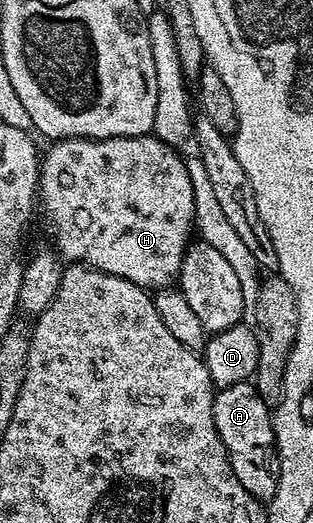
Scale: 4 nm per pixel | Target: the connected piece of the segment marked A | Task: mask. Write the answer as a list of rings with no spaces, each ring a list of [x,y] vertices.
[[[253,381],[221,387],[214,396],[216,432],[226,449],[232,472],[253,498],[268,500],[278,487],[278,450],[274,447],[271,407],[258,394]]]

